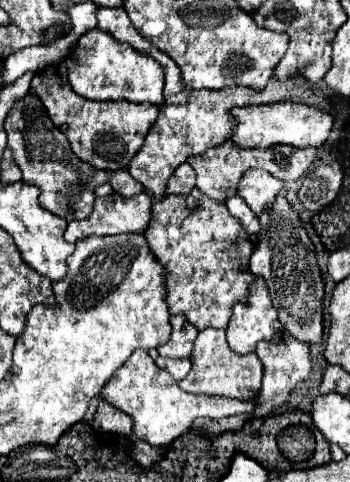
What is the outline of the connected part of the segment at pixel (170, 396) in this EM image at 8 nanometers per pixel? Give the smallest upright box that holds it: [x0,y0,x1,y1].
[102,350,258,446]

